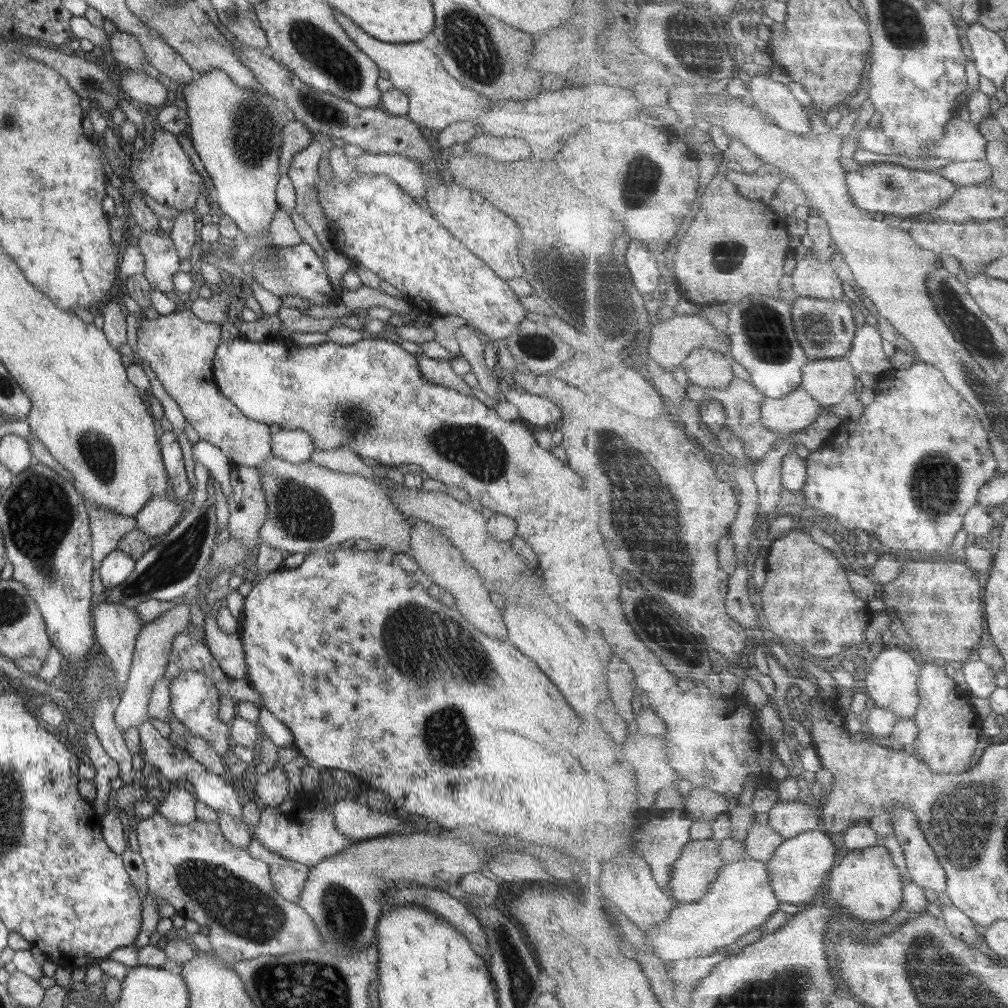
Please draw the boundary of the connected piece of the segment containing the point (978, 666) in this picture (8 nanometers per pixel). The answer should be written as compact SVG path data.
M981 659L966 661L961 670L971 695L988 699L996 691L997 672Z

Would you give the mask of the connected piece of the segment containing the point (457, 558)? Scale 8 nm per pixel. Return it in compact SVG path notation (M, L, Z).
M418 520L410 530L410 556L430 577L433 591L449 592L457 612L485 636L493 640L505 640L507 631L499 609L491 603L489 592L483 587L484 578L462 557L462 554L430 524Z

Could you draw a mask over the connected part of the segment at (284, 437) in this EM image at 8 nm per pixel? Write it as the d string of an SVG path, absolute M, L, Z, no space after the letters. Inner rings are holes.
M280 429L270 436L270 454L291 465L305 464L314 451L309 435L302 430Z

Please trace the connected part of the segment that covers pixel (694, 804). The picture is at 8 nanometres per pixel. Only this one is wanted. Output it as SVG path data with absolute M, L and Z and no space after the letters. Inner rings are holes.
M695 787L687 796L686 810L697 822L713 823L722 813L728 813L728 798L710 788Z

